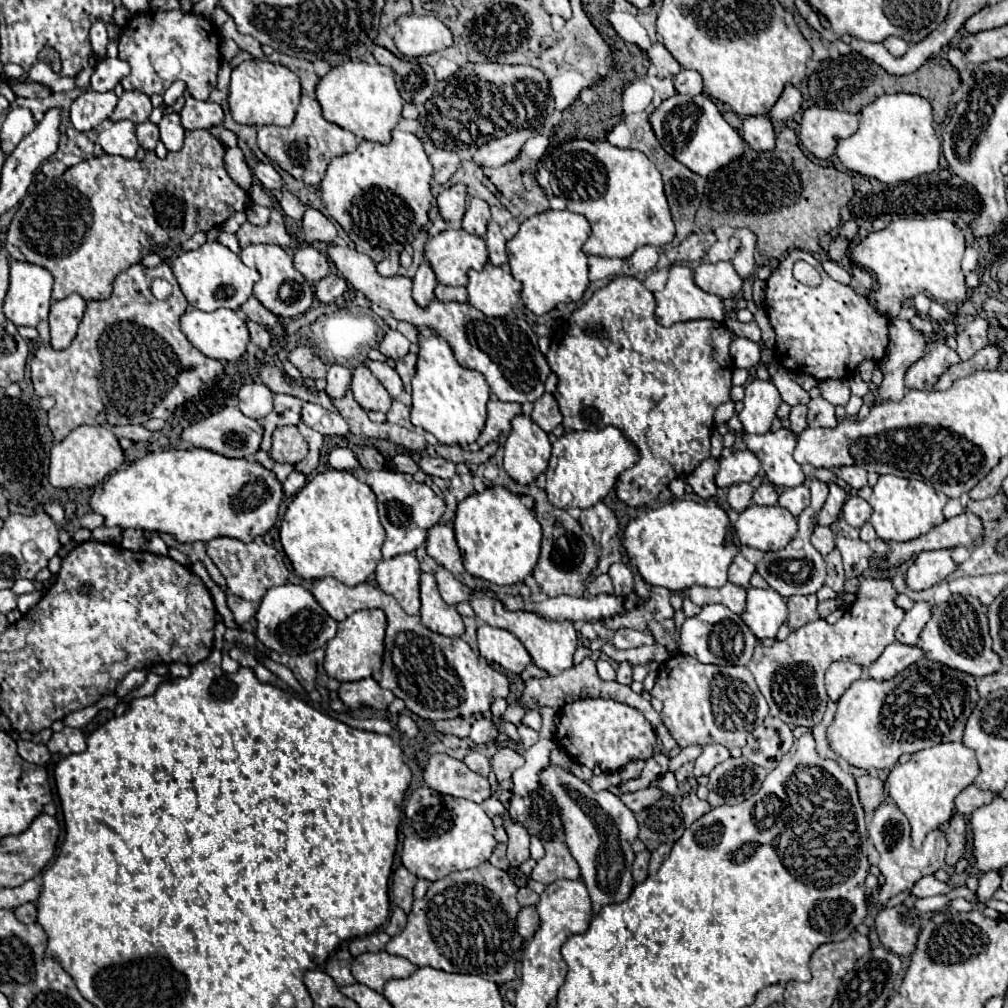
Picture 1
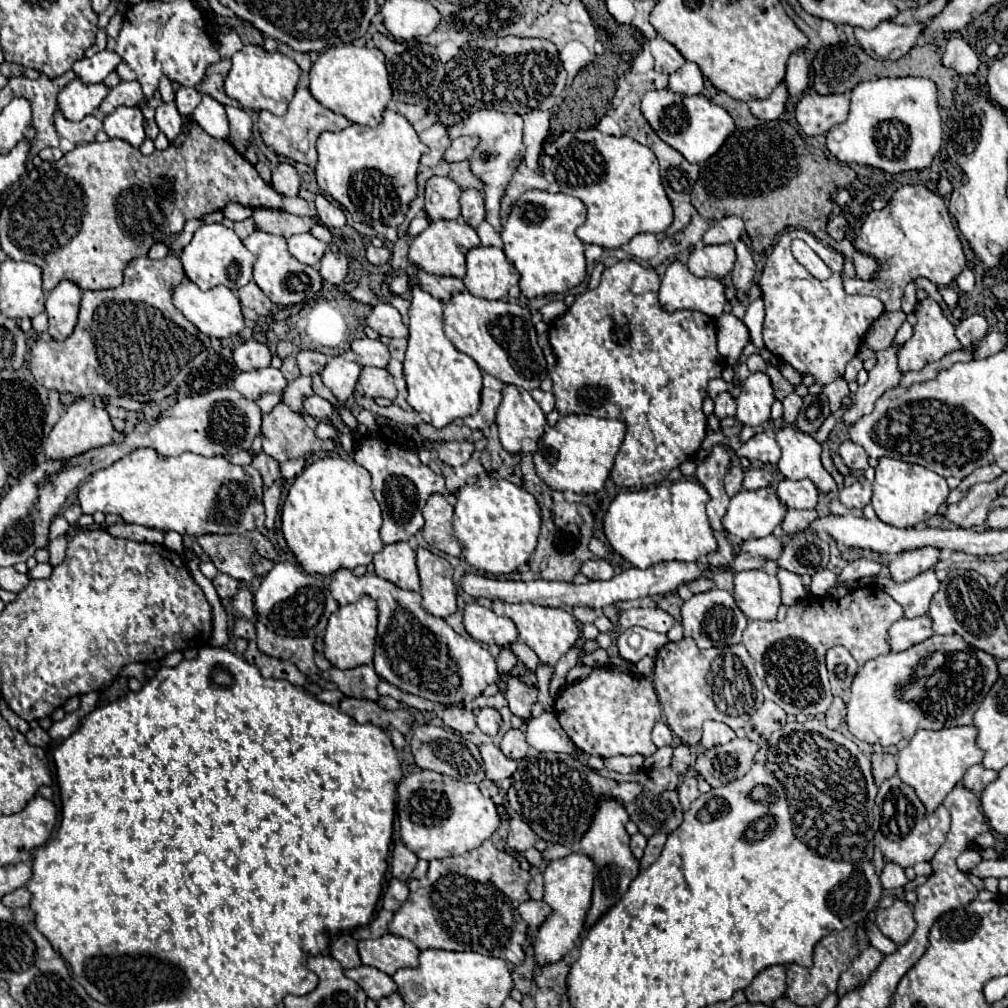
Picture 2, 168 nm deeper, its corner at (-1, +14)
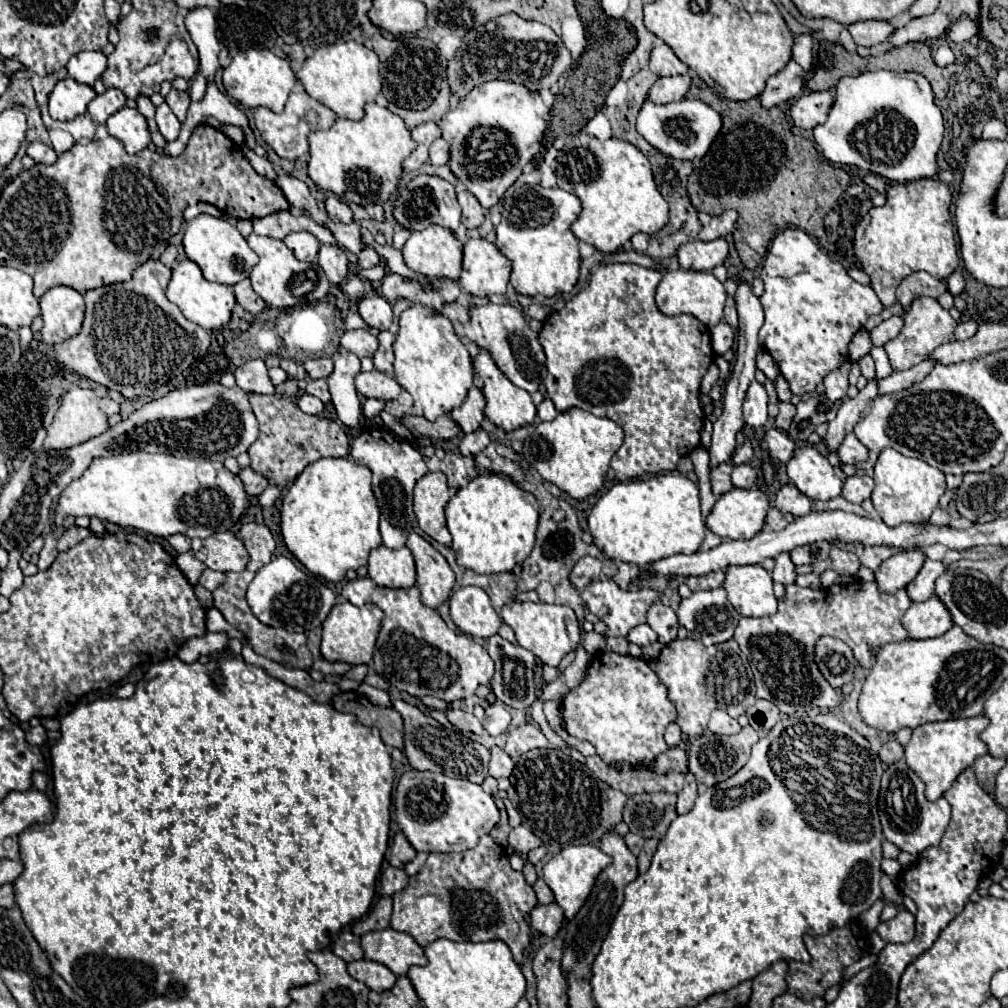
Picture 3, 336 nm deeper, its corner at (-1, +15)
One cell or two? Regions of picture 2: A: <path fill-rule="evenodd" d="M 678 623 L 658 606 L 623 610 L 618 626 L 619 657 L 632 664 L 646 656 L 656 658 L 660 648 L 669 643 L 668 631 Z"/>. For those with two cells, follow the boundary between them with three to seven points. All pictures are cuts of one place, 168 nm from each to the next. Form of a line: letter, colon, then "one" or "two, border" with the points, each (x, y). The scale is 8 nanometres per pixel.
A: two, border (619, 631), (638, 625), (666, 634)

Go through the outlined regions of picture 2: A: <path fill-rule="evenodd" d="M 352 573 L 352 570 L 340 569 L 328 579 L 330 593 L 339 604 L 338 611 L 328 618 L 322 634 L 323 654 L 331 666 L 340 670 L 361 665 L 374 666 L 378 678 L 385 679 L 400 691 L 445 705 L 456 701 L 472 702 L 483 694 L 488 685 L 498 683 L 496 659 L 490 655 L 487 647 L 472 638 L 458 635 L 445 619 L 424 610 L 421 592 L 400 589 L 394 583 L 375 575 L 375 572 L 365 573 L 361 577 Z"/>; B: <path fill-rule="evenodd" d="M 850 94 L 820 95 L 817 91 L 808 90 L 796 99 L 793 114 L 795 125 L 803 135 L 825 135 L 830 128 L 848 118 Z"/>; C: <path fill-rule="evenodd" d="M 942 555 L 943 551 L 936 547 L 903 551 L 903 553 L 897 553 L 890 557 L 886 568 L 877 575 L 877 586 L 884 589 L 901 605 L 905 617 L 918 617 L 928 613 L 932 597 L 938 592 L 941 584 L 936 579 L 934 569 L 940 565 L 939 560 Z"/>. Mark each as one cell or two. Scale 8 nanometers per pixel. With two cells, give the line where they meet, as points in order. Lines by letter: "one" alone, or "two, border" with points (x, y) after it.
A: two, border (339, 606), (353, 603), (364, 594), (376, 601), (377, 623), (373, 665)
B: one
C: two, border (885, 568), (895, 582), (904, 582), (928, 568), (934, 568)

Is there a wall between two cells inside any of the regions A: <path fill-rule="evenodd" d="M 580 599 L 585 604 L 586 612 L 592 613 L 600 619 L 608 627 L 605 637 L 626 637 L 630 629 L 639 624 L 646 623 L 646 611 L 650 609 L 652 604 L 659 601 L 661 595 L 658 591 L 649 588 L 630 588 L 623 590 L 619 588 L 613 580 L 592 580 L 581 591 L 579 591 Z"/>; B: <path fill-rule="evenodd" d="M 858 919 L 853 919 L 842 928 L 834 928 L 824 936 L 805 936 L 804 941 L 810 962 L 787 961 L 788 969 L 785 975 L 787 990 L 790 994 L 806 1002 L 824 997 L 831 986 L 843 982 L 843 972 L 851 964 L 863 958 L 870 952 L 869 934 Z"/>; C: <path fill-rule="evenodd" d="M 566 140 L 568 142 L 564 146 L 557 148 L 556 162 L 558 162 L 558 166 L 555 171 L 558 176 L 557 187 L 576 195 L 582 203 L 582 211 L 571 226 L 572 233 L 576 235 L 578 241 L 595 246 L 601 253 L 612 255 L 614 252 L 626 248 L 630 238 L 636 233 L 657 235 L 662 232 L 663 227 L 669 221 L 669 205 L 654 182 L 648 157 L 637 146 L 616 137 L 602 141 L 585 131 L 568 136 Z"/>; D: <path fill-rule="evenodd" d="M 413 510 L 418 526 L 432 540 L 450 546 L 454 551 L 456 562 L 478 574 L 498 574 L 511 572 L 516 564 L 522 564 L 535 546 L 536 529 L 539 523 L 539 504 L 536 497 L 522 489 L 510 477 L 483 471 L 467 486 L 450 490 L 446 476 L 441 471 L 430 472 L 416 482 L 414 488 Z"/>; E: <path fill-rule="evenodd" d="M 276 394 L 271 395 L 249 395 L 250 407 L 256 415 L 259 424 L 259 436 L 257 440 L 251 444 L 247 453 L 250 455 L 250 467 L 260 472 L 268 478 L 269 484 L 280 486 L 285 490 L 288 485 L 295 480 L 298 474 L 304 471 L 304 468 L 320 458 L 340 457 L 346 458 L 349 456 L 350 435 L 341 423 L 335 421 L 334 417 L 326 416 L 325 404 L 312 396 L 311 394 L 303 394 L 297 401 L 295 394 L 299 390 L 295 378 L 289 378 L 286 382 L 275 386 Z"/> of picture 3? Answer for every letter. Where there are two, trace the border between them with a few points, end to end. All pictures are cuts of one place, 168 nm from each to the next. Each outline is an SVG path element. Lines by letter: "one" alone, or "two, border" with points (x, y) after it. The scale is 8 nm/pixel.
A: one
B: one
C: one
D: two, border (453, 492), (444, 511), (446, 527), (451, 538), (451, 546)
E: two, border (297, 401), (296, 404), (304, 412), (319, 416), (324, 415)

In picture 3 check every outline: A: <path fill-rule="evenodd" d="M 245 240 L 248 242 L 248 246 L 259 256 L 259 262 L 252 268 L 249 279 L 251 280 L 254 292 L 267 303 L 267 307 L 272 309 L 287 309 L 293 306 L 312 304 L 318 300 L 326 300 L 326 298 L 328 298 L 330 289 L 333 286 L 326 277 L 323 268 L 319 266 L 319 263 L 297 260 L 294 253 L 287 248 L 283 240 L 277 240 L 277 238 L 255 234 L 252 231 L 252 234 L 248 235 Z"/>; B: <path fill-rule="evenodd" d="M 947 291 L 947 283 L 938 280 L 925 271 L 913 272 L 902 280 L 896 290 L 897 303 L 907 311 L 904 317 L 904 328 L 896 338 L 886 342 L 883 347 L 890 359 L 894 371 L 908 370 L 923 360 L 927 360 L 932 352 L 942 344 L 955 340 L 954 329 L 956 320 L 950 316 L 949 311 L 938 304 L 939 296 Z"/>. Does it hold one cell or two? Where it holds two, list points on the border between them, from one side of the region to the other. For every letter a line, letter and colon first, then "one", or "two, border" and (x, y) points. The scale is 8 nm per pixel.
A: one
B: two, border (935, 298), (924, 295), (919, 296), (912, 302), (908, 311)

